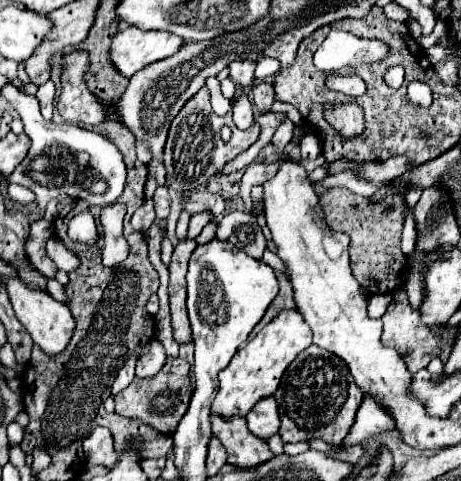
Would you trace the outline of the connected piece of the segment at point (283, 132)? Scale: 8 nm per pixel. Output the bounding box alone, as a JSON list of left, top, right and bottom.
[271,119,294,151]

